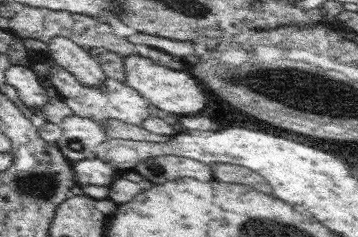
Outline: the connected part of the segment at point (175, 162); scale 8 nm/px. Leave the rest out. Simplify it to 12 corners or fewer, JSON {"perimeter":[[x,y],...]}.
{"perimeter":[[158,156],[133,168],[155,184],[191,176],[211,180],[207,164]]}

